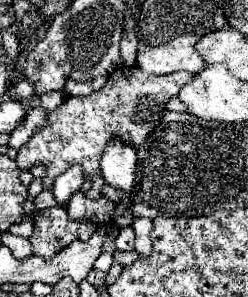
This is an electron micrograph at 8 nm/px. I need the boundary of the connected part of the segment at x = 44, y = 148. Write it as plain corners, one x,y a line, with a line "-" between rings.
121,66
113,72
113,80
107,82
101,90
91,96
69,96
65,104
47,114
47,124
41,126
27,144
17,150
17,166
19,170
31,170
31,166
45,164
47,176
43,178
43,186
51,188
53,180
67,170
69,164
79,162
87,178
91,178
99,170
99,160
109,136
121,136
135,146
139,146
147,134
159,124
165,102
171,96
177,96
181,86
185,86
193,78
191,72
173,72
169,76
147,74
141,68

